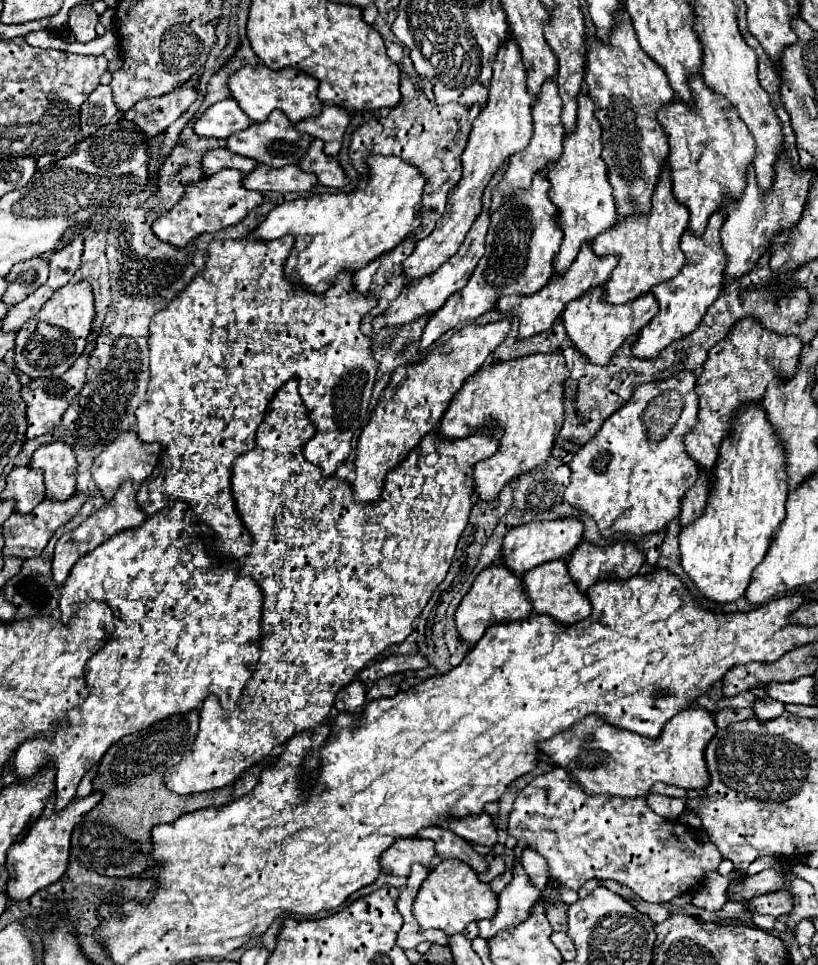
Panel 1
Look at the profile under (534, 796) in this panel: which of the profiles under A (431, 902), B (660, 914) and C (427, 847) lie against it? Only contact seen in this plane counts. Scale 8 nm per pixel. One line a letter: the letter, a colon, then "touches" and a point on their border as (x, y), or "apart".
A: apart
B: touches (633, 892)
C: apart

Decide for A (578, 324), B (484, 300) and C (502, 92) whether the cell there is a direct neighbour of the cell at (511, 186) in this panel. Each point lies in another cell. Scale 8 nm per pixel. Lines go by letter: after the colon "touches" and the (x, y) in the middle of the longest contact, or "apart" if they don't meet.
A: apart
B: touches (527, 186)
C: touches (532, 132)

